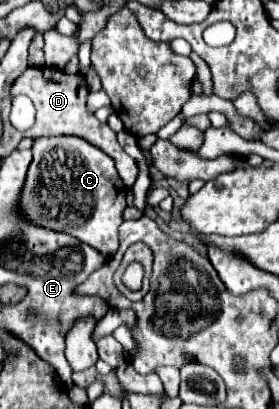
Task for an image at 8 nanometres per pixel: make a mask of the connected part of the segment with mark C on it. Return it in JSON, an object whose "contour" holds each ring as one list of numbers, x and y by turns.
{"contour":[[43,136,33,140,31,150,33,150,33,162,29,166,29,174,21,198,23,214,31,218,31,222,37,222,39,226,47,226,51,230,59,230,79,238,81,242,87,242,107,258,115,254,119,246,117,228,121,226,123,210,127,208,125,202,127,190,115,170,113,158,79,136]]}

